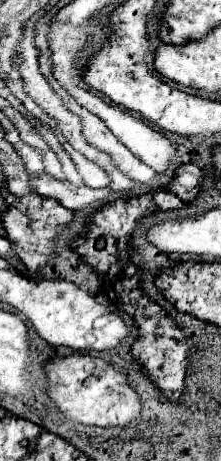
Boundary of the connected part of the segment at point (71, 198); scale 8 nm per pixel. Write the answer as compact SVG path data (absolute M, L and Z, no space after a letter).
M43 174L43 178L31 176L31 190L35 194L55 198L69 210L81 210L93 206L97 200L103 200L109 194L109 188L93 190L89 186L75 186L67 180L57 180L49 174Z

